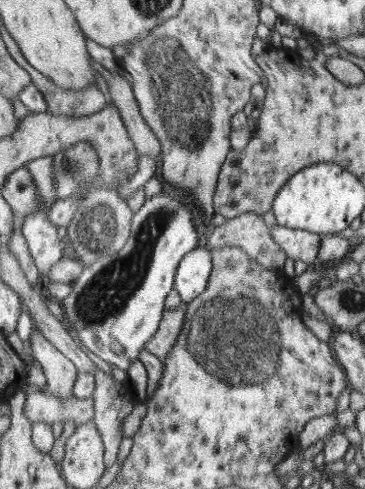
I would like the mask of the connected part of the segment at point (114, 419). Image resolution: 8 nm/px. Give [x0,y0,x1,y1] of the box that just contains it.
[94,366,130,469]

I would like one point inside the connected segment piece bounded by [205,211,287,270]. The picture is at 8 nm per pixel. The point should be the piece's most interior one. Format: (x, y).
(248, 232)

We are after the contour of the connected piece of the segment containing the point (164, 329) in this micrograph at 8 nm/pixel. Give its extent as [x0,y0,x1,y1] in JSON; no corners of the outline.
[144,305,186,360]

